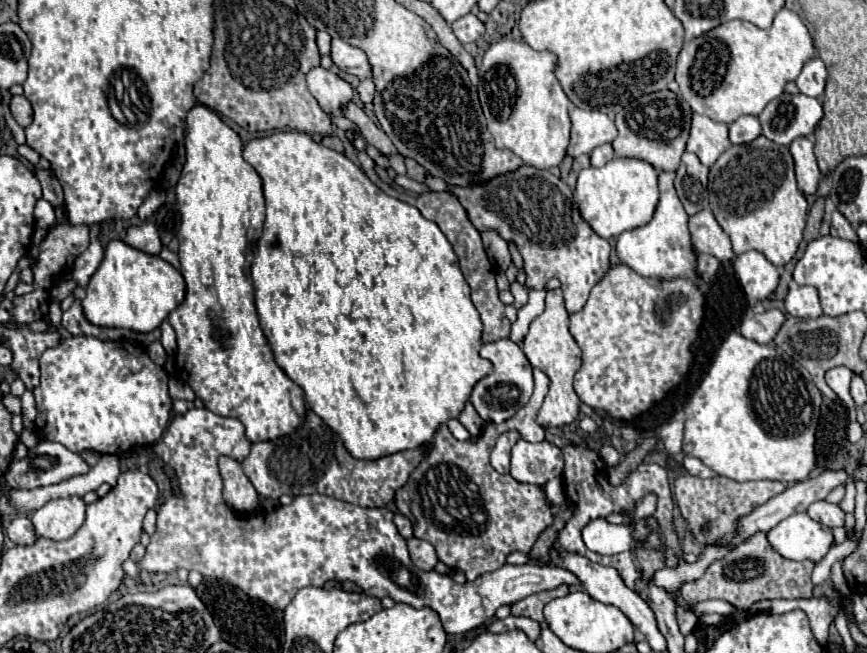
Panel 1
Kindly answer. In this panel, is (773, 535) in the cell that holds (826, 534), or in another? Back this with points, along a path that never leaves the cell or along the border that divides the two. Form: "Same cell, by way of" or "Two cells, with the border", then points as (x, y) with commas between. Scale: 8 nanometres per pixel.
Same cell, by way of (804, 547)

